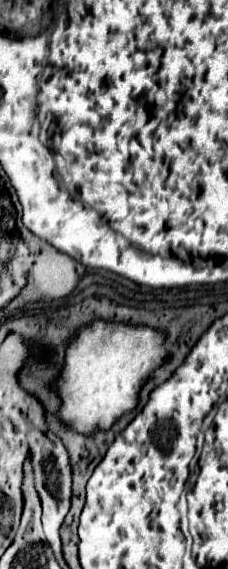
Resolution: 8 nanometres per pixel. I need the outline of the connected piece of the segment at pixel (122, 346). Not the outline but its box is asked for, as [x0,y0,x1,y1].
[56,321,166,433]

